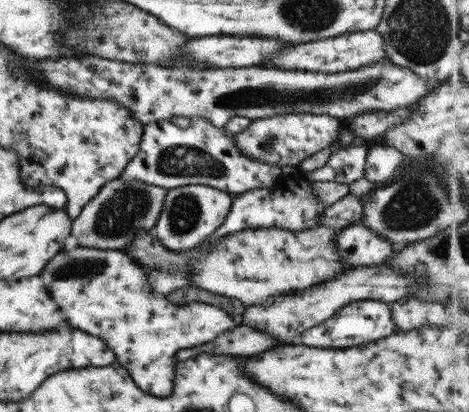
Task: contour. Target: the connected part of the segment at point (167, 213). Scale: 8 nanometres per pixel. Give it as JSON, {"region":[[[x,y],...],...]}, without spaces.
{"region":[[[193,184],[171,188],[164,196],[161,215],[157,216],[151,233],[172,252],[189,251],[204,243],[223,223],[233,195],[211,186]]]}

